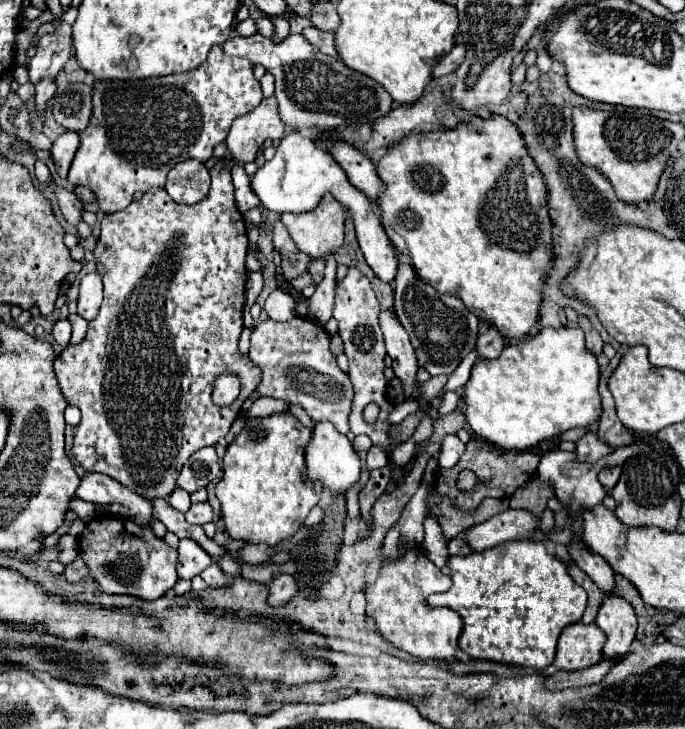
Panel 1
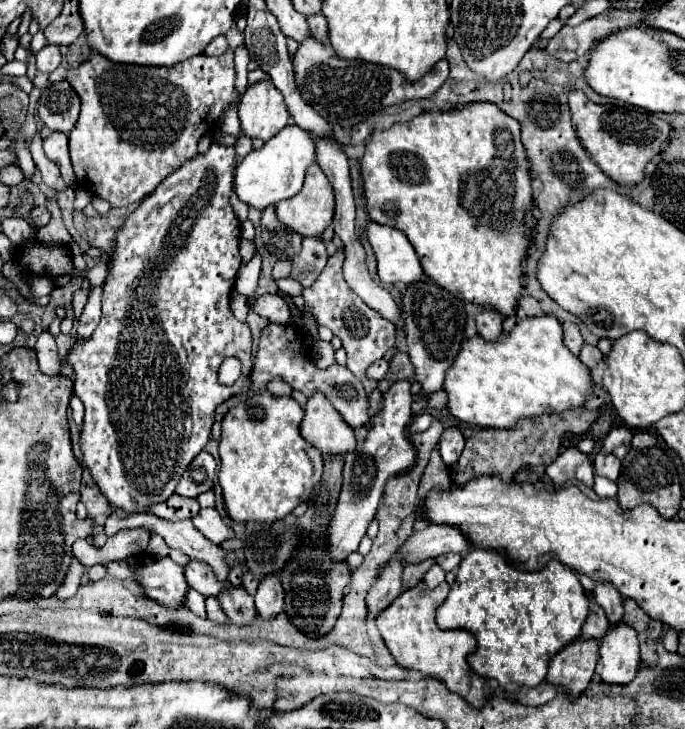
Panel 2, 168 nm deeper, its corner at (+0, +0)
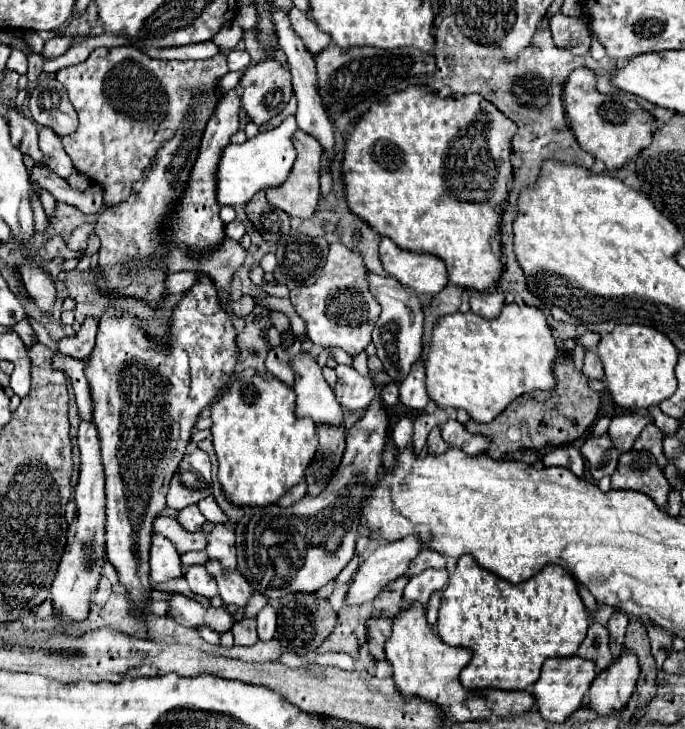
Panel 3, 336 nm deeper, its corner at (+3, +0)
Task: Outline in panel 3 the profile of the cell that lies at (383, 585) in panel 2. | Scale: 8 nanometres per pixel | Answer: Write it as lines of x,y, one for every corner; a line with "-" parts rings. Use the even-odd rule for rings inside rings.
371,617
367,621
367,647
375,659
385,657
383,645
389,637
389,629
391,629
391,623
387,617

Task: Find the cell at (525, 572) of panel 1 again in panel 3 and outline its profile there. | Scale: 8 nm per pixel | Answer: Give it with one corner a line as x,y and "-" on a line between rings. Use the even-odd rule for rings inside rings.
463,555
457,561
455,573
449,575
437,619
437,633
447,645
467,647
473,651
473,663
461,671
461,685
467,689
529,689
539,679
539,671
545,659
569,657
577,653
581,641
587,635
587,627
587,607
583,605
577,591
577,581
573,575
569,575
569,571
561,569
559,565
547,565
547,569
537,573
537,577
513,585
479,567
471,555

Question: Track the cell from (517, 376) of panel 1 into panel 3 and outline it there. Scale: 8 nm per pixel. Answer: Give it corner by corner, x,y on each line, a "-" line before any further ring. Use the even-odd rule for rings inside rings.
513,303
513,305
505,305
503,307
503,311
501,311
501,315
495,319
495,321
485,321
485,319
481,319
479,315
475,315
475,313
455,313
455,315
443,315
443,317
439,317
439,321
435,323
435,327
433,327
433,335
431,335
431,343
429,343
429,351
427,351
427,355
425,355
425,371
427,371
427,393
429,393
429,397
441,407
441,409
465,409
469,415
471,415
471,419
475,419
477,423
489,423
489,421
493,421
497,415
501,415
503,413
503,409
511,403
511,401
515,401
517,397
521,397
521,395
525,395
525,393
533,393
533,391
551,391
553,387
555,387
555,375
553,375
553,365
555,365
555,359
557,359
557,353
559,353
559,347
557,347
557,343
555,343
555,339
553,339
553,335
551,335
551,329
549,329
549,325
547,325
547,317
545,317
545,313
541,311
541,309
537,309
537,307
529,307
529,305
523,305
523,307
519,307
517,303

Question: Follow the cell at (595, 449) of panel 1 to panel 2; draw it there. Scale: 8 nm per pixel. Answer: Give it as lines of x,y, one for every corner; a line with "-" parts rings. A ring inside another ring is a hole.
612,427
610,433
606,435
602,447
604,451
608,453
614,453
618,459
624,459
626,453
630,451
630,445
632,445
632,429
630,427

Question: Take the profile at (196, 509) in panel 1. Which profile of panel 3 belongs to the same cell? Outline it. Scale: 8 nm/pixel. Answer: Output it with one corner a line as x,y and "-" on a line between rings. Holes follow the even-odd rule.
205,521
201,531
209,533
209,541
207,541
209,559
219,559
225,569
235,569
237,559
235,559
233,529
229,529
227,525
221,525
221,523

